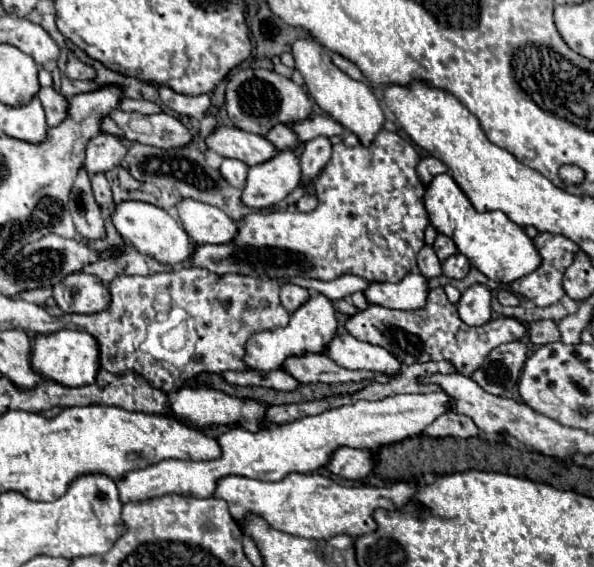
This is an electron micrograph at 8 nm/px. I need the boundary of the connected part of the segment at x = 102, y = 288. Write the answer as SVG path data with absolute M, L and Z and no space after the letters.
M75 272L63 278L53 286L53 296L63 312L95 314L103 312L103 308L111 304L107 286L97 276L85 272Z

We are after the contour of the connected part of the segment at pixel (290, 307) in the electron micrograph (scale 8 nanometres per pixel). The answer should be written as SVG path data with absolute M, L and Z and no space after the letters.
M285 282L281 284L281 304L287 312L295 312L301 304L305 304L309 300L309 290L301 288L301 286L295 286L291 282Z

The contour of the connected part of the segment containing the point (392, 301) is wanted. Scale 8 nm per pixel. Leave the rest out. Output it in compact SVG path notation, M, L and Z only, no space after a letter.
M409 272L401 282L395 284L379 284L373 282L365 296L369 302L385 306L385 308L397 308L397 310L419 310L427 302L427 278L419 272Z

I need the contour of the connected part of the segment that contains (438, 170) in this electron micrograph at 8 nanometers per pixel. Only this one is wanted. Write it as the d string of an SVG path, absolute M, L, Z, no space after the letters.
M425 156L425 158L421 158L421 162L417 164L417 174L419 174L419 178L421 178L423 184L429 184L433 176L443 174L443 172L447 172L447 166L445 166L441 160L433 158L433 156Z

